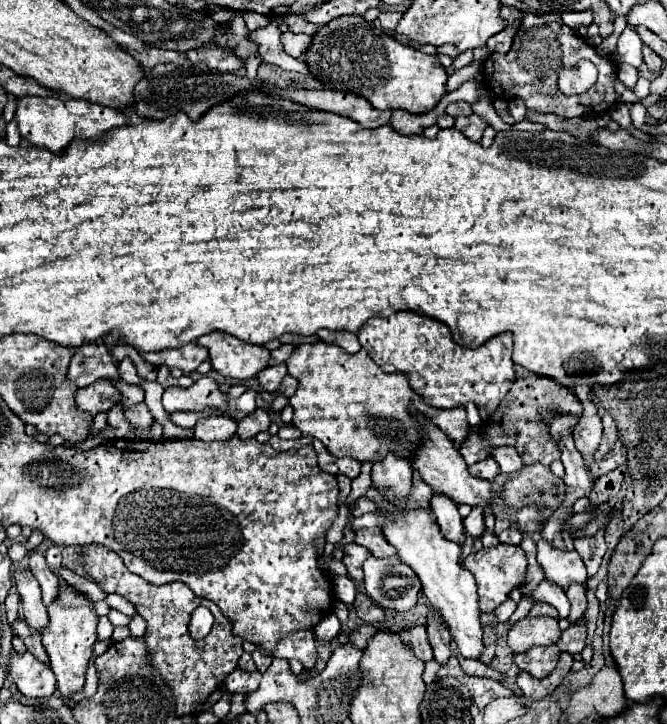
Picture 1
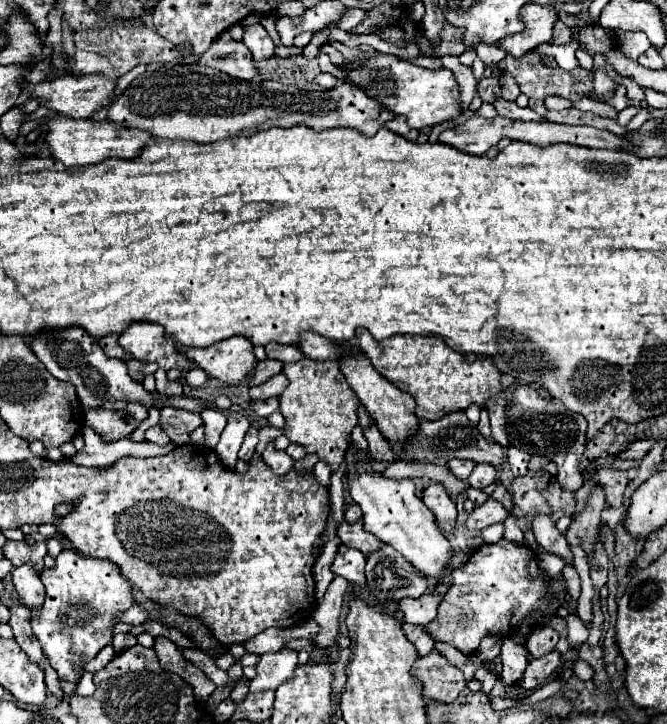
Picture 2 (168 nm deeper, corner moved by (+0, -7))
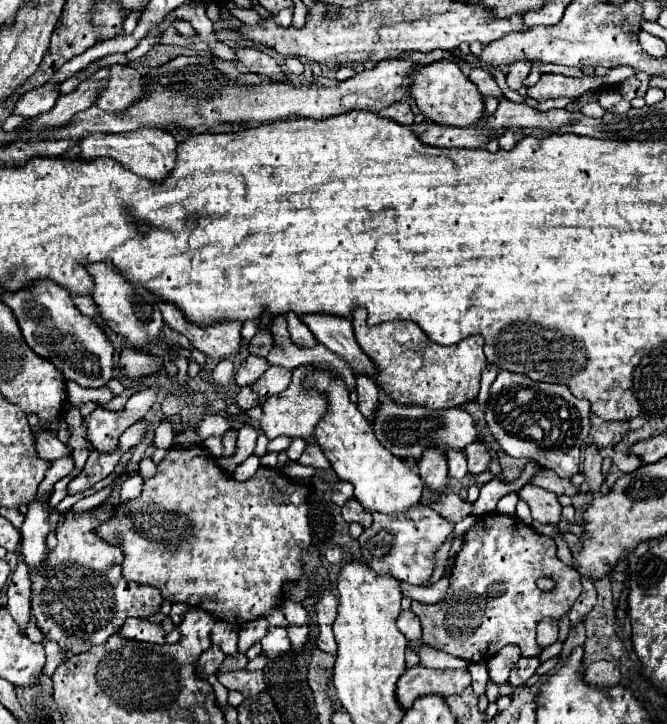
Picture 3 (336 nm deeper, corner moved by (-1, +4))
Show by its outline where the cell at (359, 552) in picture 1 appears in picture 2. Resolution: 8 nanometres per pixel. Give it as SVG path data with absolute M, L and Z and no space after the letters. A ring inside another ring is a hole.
M340 545L336 559L332 563L332 573L342 575L344 579L348 579L354 585L366 585L364 563L366 563L364 553L360 553L358 549L350 549L346 545Z

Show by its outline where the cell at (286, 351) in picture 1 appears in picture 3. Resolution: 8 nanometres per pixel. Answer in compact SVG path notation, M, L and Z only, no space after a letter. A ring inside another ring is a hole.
M247 356L247 360L245 360L245 362L241 364L241 368L235 372L233 382L235 382L237 386L251 386L267 368L269 368L269 364L267 364L265 358Z

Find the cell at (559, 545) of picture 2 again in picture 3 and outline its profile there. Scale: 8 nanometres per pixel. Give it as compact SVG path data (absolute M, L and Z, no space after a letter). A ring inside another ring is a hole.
M525 484L521 490L517 490L517 496L525 500L531 508L531 516L539 522L553 522L557 524L561 518L561 504L557 502L557 494L547 492L539 486Z

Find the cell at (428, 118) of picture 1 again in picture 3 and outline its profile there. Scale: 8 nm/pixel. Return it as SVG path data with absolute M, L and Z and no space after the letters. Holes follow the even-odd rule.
M405 100L395 102L395 104L379 110L379 116L381 116L381 118L389 118L389 120L393 120L393 122L397 122L397 124L407 124L407 126L413 124L411 106L409 106Z

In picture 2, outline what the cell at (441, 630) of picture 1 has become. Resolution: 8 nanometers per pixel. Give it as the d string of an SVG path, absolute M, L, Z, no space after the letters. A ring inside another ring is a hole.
M432 649L430 655L420 657L414 663L412 675L422 681L424 697L444 703L452 703L466 685L462 671L450 665L448 659L436 649Z

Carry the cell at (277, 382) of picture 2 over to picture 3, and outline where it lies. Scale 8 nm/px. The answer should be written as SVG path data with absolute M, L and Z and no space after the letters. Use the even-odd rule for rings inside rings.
M271 366L267 372L251 386L251 390L259 398L269 398L275 394L281 394L287 386L291 384L291 372L285 370L283 366Z

